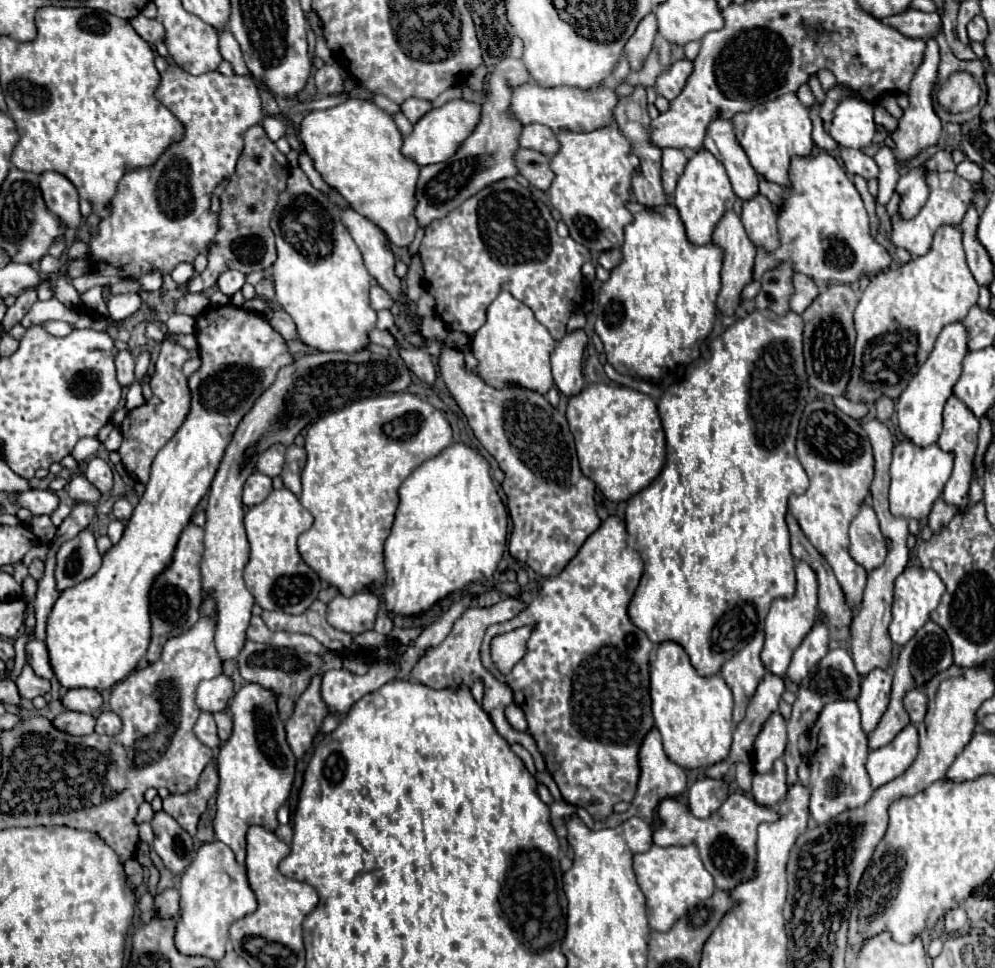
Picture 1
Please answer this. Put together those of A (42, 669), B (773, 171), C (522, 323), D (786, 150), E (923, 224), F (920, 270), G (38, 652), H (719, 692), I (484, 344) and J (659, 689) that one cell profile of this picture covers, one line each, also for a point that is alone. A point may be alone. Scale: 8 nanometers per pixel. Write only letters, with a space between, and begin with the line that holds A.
A G
B D
C I
E
F
H J

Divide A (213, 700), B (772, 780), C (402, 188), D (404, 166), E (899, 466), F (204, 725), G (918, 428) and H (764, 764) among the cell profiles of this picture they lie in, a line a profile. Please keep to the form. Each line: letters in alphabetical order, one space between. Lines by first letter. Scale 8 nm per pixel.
A
B
C D
E
F
G
H

